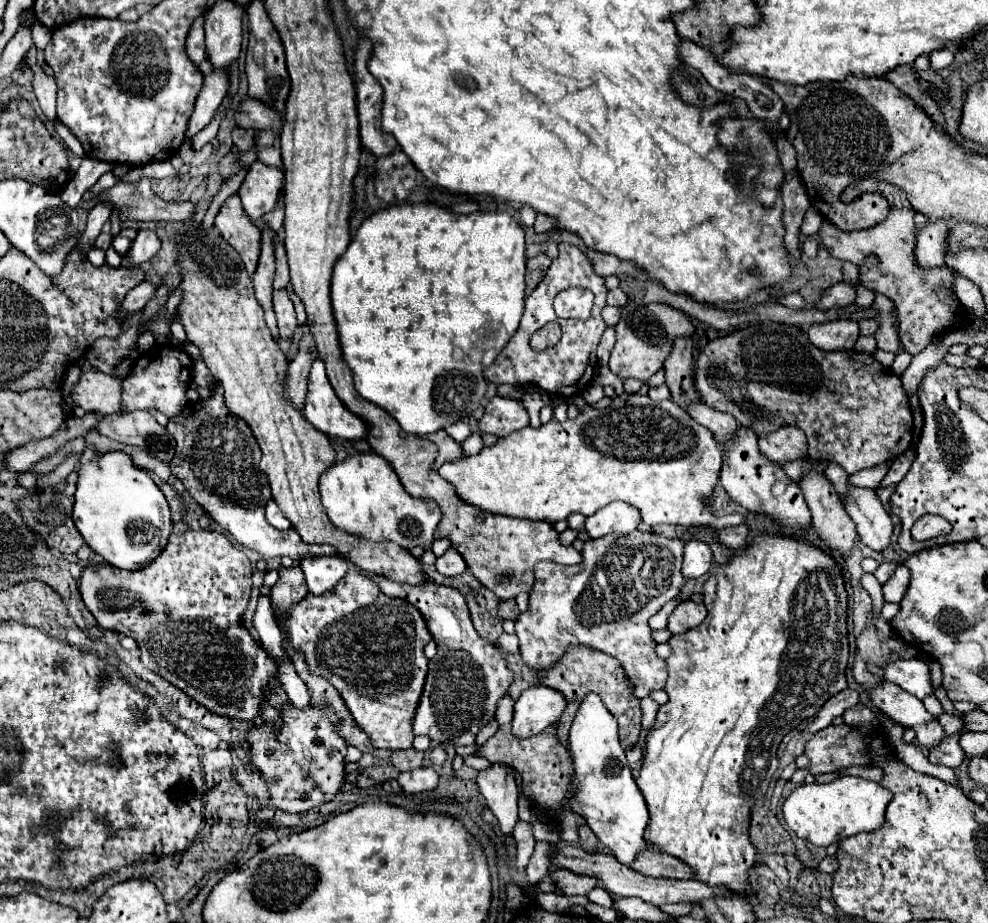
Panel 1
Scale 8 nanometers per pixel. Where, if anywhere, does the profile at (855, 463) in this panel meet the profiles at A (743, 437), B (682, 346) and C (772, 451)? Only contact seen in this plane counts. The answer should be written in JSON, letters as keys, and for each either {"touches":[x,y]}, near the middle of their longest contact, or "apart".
{"A":{"touches":[749,428]},"B":{"touches":[694,383]},"C":{"touches":[795,427]}}

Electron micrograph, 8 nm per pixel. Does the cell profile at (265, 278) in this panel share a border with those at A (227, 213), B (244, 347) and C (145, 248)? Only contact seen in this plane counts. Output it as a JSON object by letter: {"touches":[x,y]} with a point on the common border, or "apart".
{"A":{"touches":[260,248]},"B":{"touches":[262,310]},"C":"apart"}

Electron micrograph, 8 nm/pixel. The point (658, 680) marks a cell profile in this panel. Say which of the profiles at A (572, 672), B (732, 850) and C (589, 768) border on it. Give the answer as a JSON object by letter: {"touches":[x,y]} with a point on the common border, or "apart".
{"A":{"touches":[593,649]},"B":{"touches":[667,673]},"C":"apart"}

